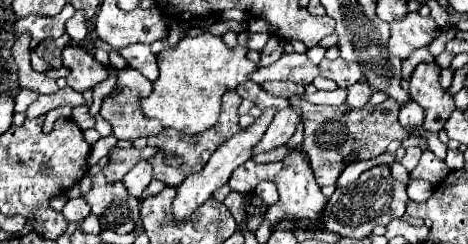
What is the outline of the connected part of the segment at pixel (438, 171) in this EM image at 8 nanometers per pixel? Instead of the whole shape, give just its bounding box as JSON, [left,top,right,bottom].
[411,151,450,184]

